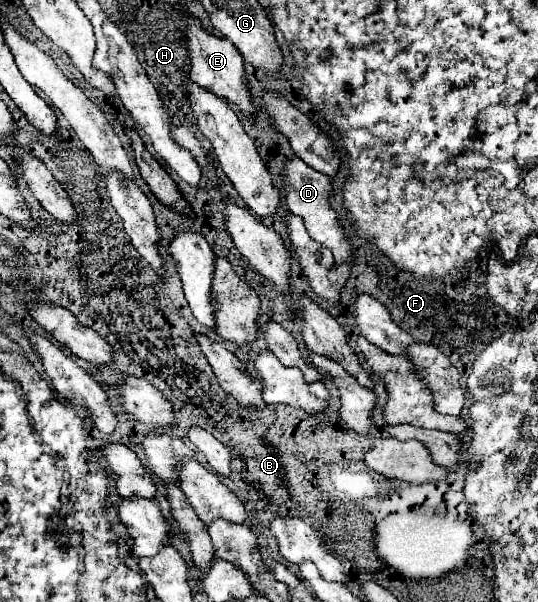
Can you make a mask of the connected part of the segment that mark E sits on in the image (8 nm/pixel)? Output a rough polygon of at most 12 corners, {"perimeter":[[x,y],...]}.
{"perimeter":[[185,17],[189,77],[255,121],[243,55]]}

